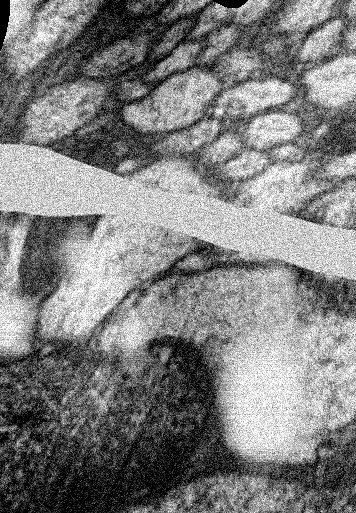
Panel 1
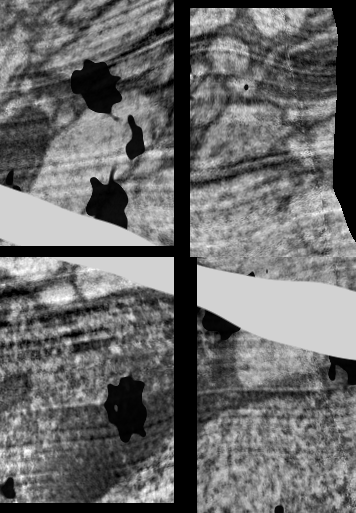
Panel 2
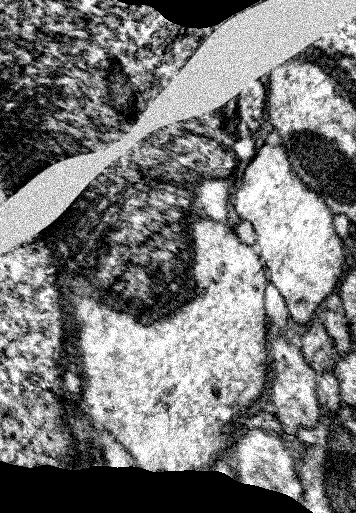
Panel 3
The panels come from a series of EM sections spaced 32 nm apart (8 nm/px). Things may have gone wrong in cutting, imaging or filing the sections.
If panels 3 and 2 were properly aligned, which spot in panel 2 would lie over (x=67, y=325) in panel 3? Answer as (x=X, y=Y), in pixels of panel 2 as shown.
(x=267, y=391)

